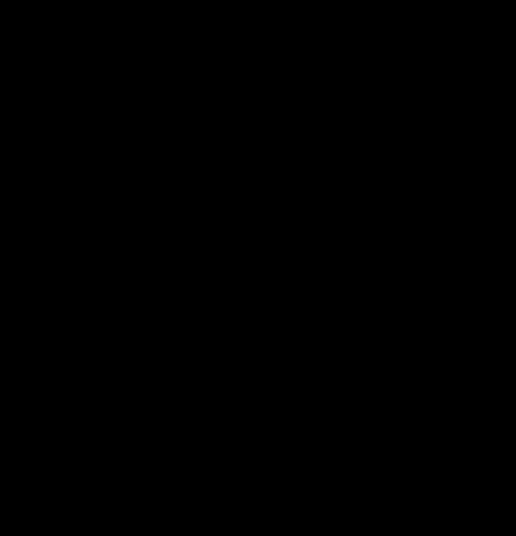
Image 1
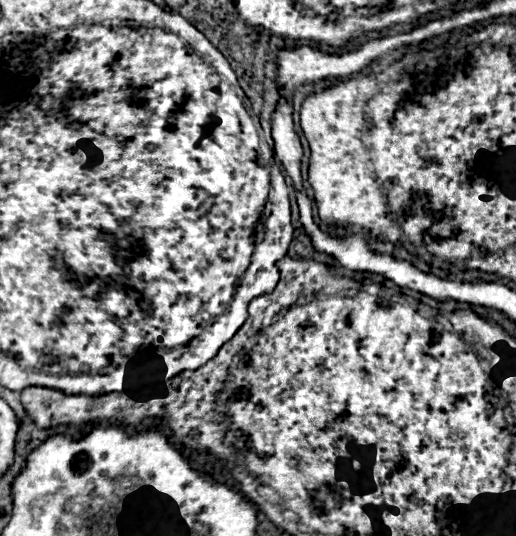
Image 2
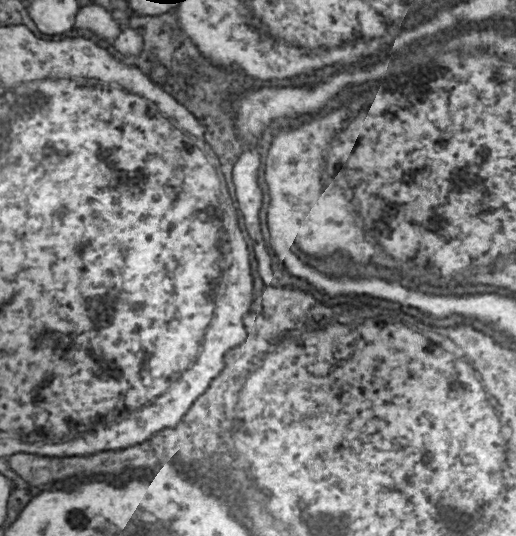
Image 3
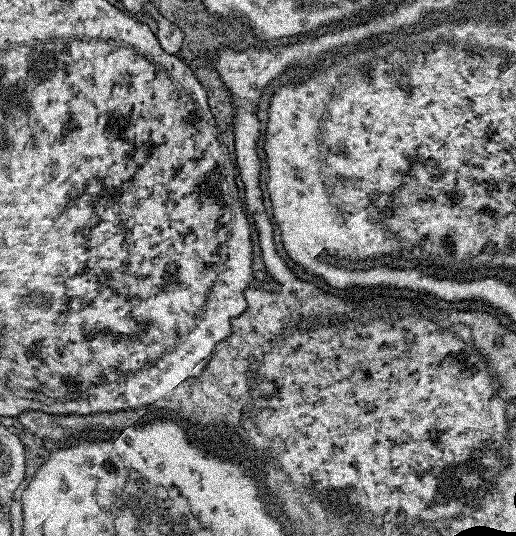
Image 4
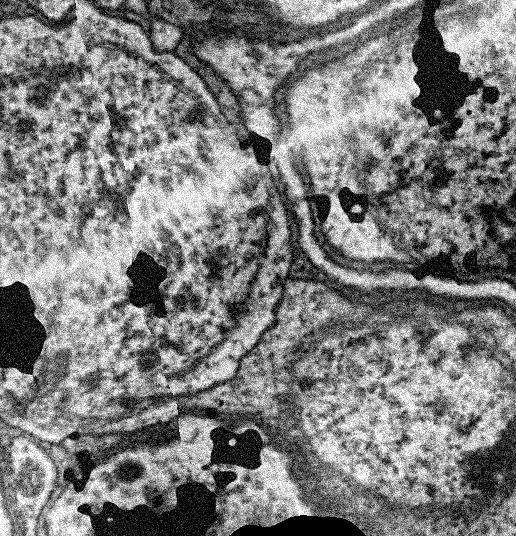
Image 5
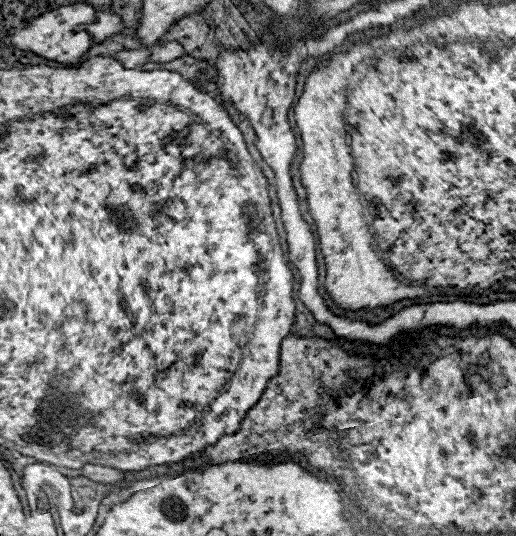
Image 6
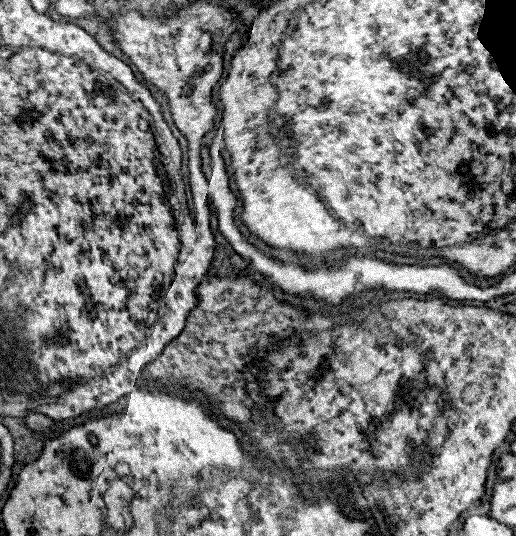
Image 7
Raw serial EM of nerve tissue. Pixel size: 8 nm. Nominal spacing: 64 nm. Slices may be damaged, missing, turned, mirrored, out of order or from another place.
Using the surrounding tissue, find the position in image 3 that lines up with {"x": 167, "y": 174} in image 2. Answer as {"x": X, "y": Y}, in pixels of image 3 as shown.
{"x": 134, "y": 238}

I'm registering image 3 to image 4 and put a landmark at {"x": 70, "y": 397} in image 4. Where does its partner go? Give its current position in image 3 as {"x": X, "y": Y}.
{"x": 67, "y": 437}

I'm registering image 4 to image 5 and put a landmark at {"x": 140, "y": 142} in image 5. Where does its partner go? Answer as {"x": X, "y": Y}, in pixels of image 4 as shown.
{"x": 139, "y": 148}

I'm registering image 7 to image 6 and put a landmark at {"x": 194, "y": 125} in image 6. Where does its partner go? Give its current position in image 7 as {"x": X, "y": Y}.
{"x": 113, "y": 88}

